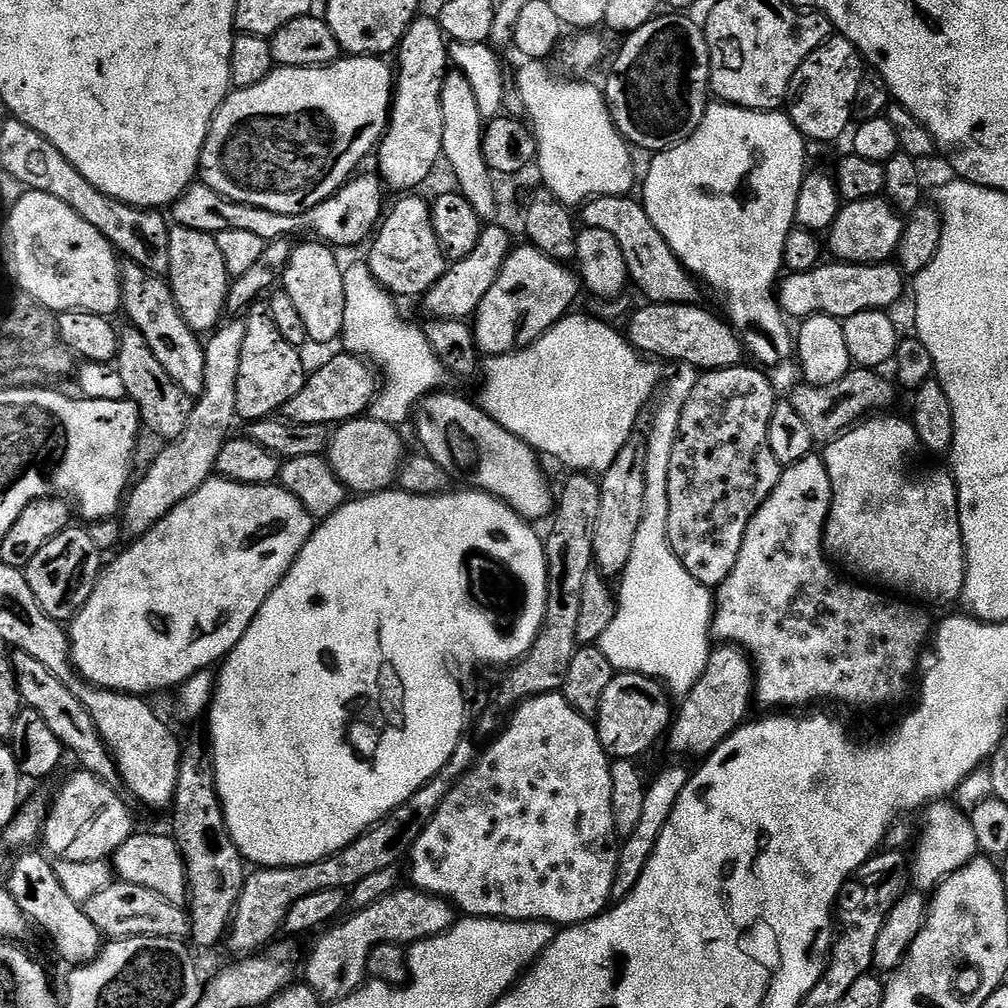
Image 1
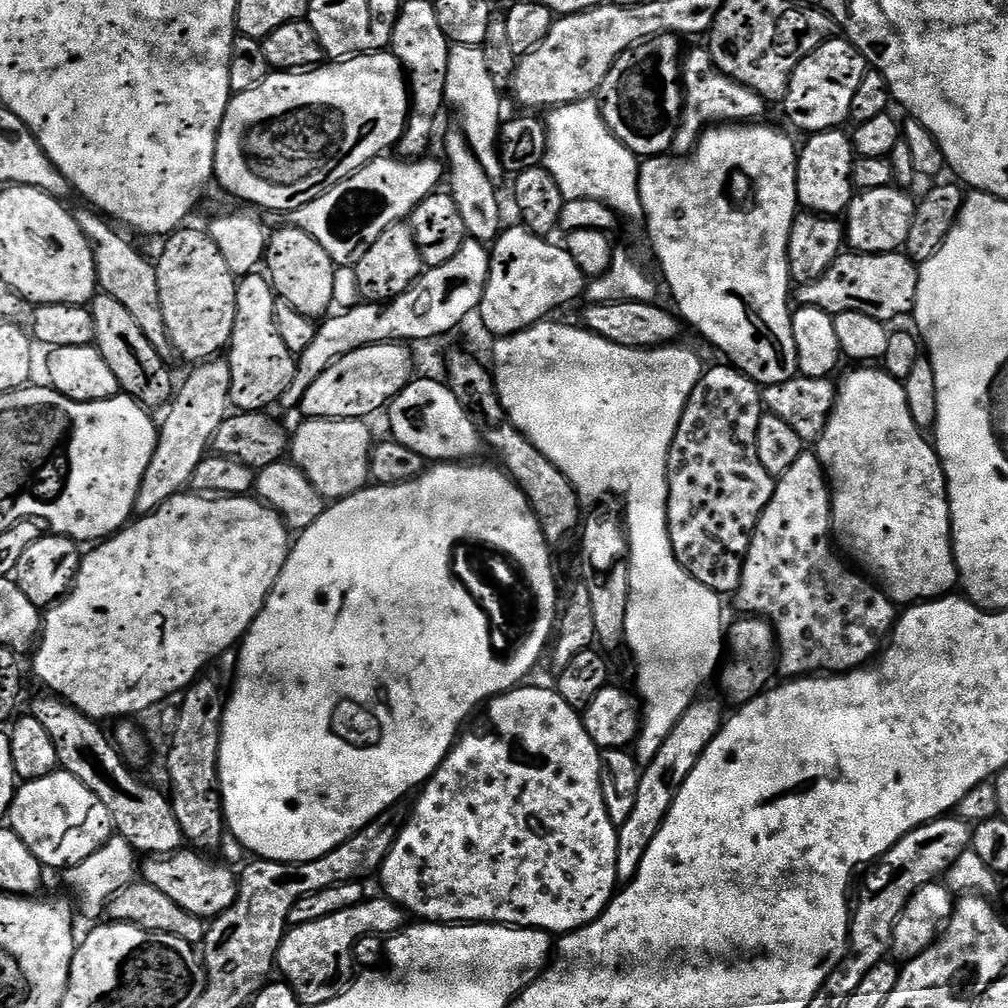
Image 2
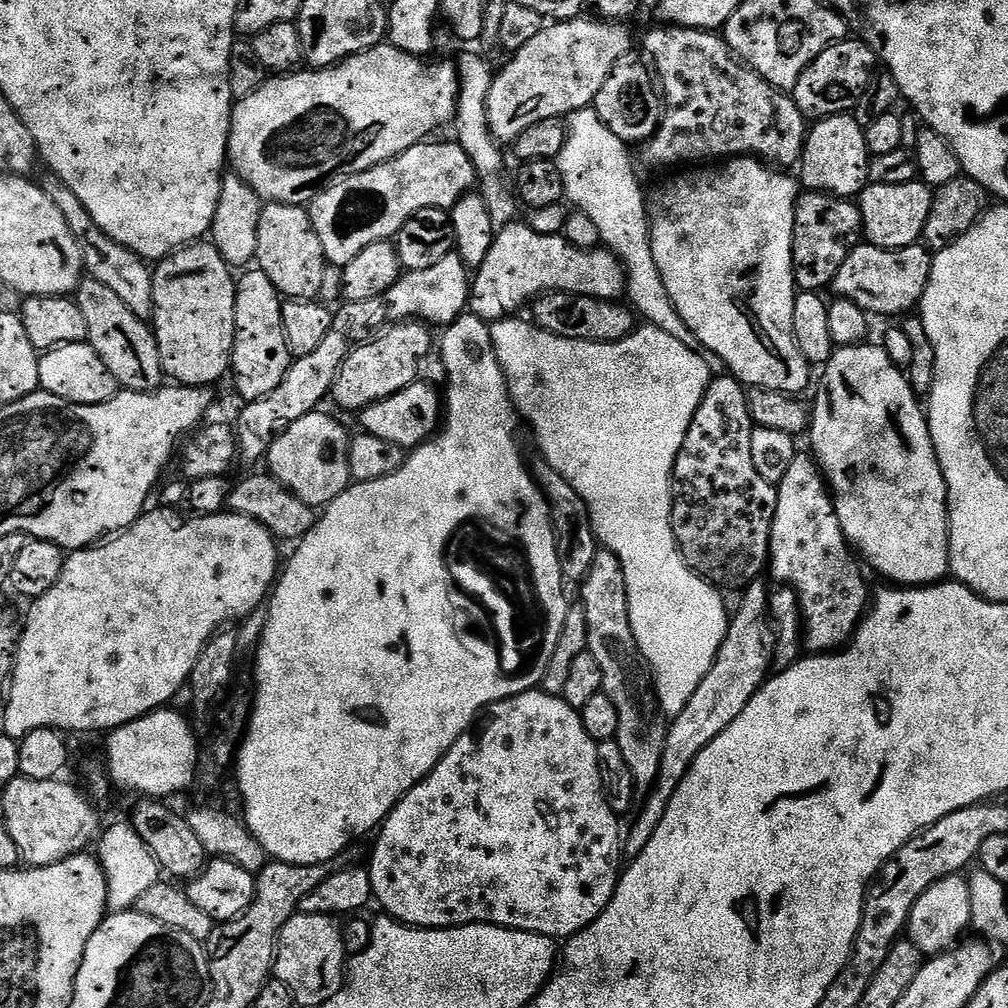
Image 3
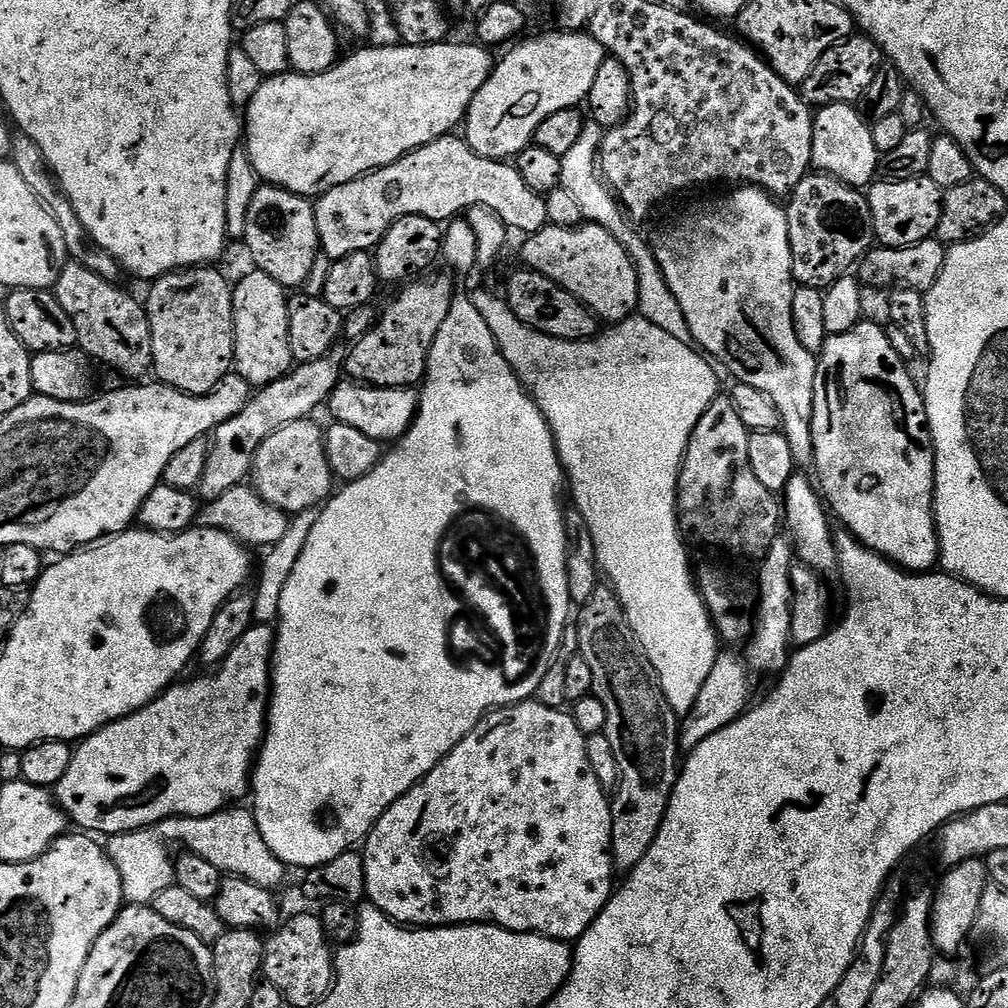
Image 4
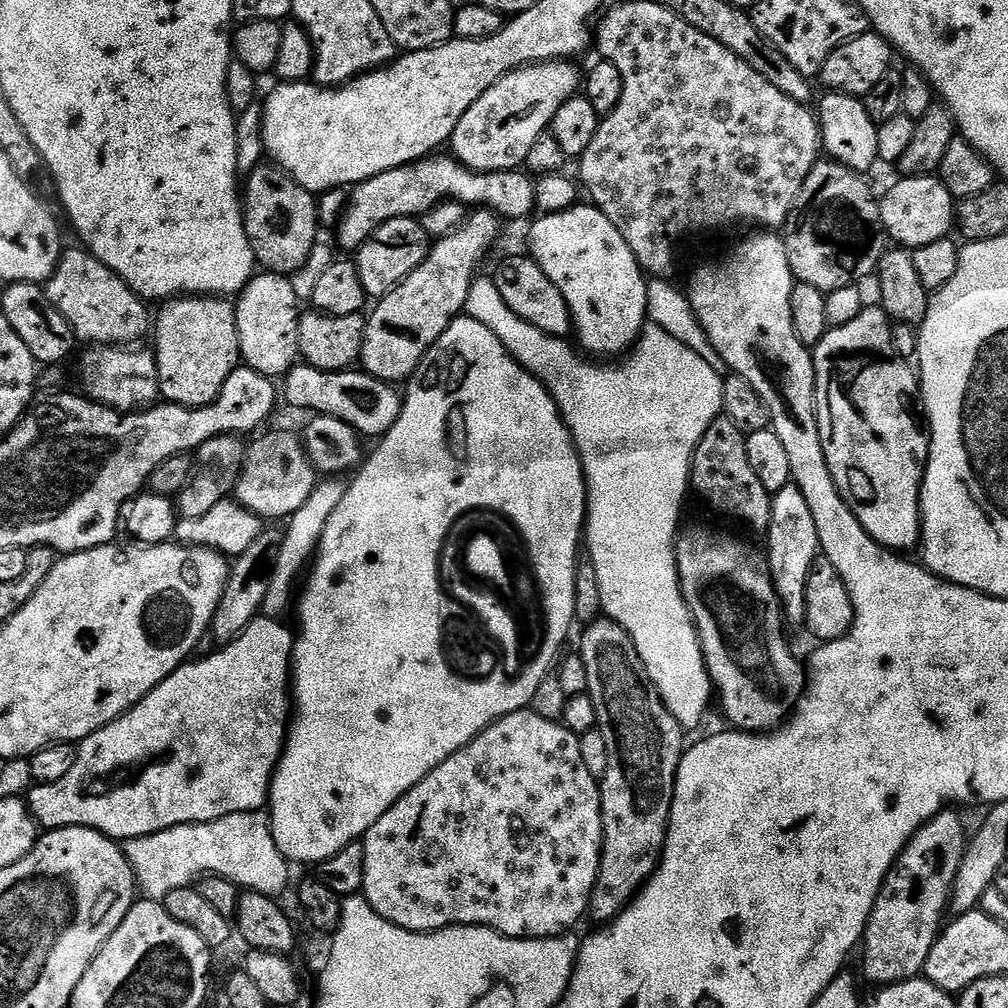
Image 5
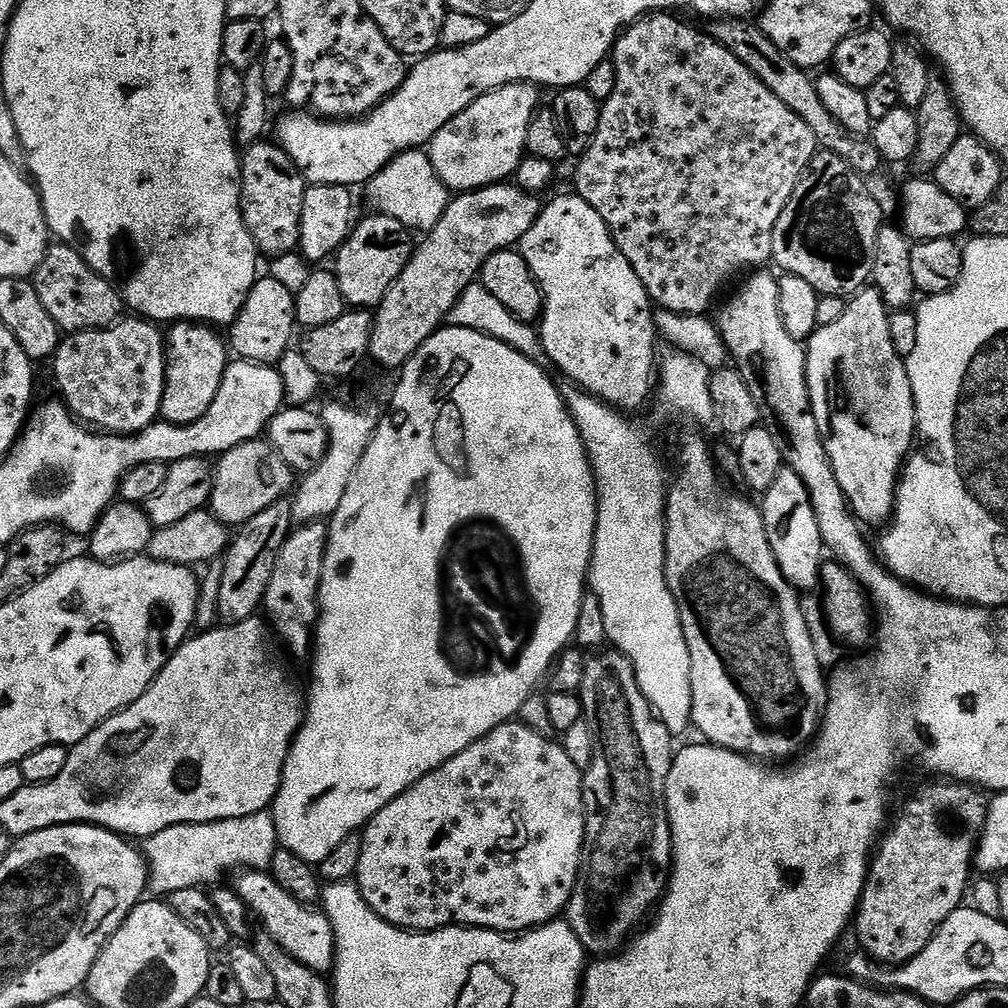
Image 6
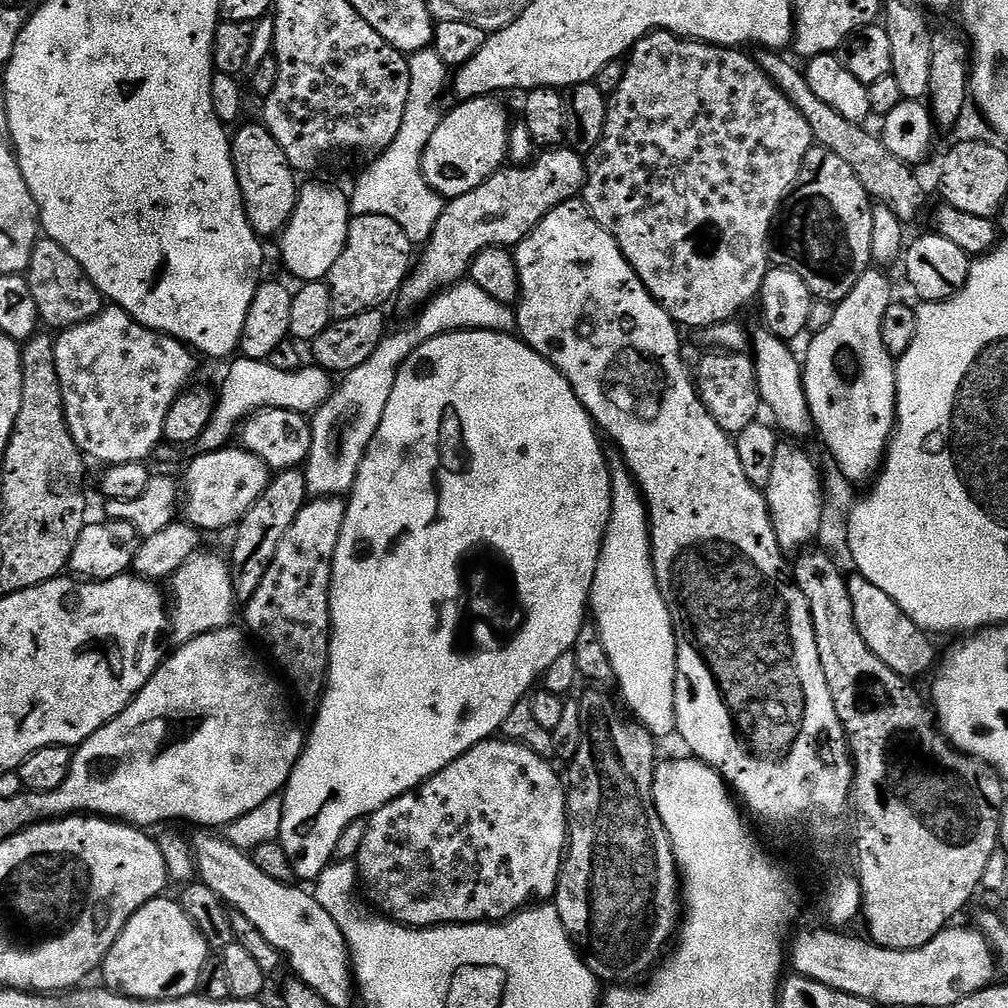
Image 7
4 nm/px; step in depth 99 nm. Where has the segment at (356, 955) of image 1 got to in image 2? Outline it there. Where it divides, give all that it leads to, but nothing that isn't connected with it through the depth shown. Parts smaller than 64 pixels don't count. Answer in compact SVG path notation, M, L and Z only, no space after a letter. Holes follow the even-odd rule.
M383 894L366 898L358 906L350 906L346 910L338 910L338 914L330 914L330 918L318 918L318 922L306 922L306 926L292 926L285 931L284 940L280 943L280 949L276 955L276 968L279 975L300 996L301 1005L319 1006L322 1002L330 1002L338 998L349 984L352 983L353 973L348 973L354 968L354 953L357 942L363 936L389 937L400 931L406 924L406 912L404 908L389 900Z

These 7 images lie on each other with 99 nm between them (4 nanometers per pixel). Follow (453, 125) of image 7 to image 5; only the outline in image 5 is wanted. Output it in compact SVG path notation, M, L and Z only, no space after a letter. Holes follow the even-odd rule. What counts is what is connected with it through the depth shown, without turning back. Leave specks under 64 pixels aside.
M547 60L545 64L525 64L507 72L466 114L454 130L450 141L451 155L471 172L510 172L524 163L530 146L549 131L558 106L577 95L582 72L567 60Z

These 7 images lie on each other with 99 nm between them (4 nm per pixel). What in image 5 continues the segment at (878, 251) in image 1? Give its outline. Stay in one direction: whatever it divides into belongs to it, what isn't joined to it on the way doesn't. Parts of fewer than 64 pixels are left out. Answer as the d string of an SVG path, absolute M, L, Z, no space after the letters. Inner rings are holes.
M935 175L905 176L897 179L897 184L883 197L879 197L880 220L884 223L887 239L893 245L905 250L915 250L922 246L930 246L930 242L938 242L949 235L954 228L954 201L952 195L942 186L942 182Z

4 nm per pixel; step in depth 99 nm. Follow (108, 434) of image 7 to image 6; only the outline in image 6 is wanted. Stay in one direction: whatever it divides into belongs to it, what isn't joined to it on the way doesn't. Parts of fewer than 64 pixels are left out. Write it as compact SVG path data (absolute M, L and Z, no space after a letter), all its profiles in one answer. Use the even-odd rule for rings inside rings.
M143 318L131 319L121 319L111 328L65 335L54 357L56 384L69 412L85 425L114 436L134 436L157 423L164 397L165 333Z

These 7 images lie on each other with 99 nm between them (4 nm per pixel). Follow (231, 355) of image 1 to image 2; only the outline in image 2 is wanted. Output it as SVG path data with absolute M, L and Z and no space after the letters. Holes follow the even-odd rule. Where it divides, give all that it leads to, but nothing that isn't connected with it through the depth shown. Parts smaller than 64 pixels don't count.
M227 359L205 360L204 363L195 365L191 371L192 373L185 378L184 385L181 388L179 385L178 391L167 409L167 412L169 412L164 424L162 420L159 425L160 437L156 443L154 458L150 462L150 466L146 466L146 475L142 478L142 486L138 490L138 498L136 499L136 512L140 516L149 516L151 512L158 510L158 506L162 506L162 502L181 495L191 485L198 462L202 462L202 458L209 455L214 434L218 434L218 426L222 426L224 419L230 415L232 379L230 378L230 366Z

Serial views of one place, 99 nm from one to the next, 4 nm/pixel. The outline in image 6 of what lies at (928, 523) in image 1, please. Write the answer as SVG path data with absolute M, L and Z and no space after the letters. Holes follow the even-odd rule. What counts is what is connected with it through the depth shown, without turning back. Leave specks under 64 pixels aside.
M868 286L845 303L844 313L838 322L819 325L806 342L808 396L812 399L812 413L824 439L830 466L834 466L834 478L838 478L838 486L842 486L842 494L848 499L848 506L857 521L865 525L883 525L893 515L896 485L913 451L912 439L915 441L918 436L916 403L908 366L905 357L894 350L894 342L890 342L889 315L890 310L884 305L879 292L875 287Z

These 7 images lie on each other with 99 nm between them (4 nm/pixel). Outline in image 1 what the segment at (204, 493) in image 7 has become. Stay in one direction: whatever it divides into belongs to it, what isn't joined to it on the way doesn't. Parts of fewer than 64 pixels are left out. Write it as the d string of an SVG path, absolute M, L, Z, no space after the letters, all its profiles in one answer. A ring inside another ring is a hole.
M371 418L346 420L331 433L326 459L332 473L352 494L383 492L393 487L396 469L406 455L404 440L391 424Z

